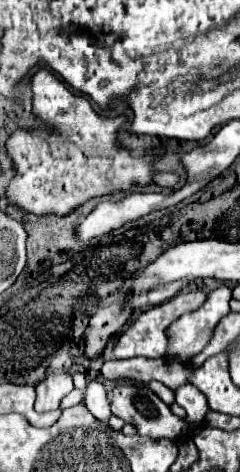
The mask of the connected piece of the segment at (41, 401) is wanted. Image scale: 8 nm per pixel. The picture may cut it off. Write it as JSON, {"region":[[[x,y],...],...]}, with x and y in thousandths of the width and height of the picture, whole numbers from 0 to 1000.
{"region":[[[221,790],[196,794],[154,820],[146,871],[238,871],[254,862],[254,845],[304,824],[304,799],[288,790]]]}

